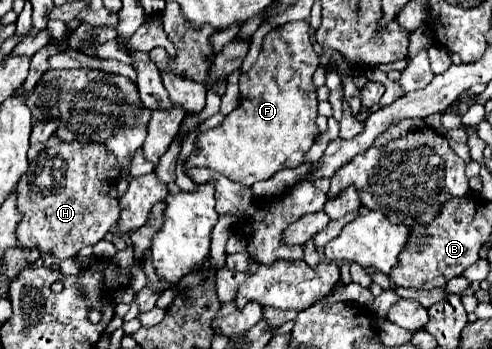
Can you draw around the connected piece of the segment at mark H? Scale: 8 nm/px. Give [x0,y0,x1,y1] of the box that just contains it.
[16,144,120,260]

